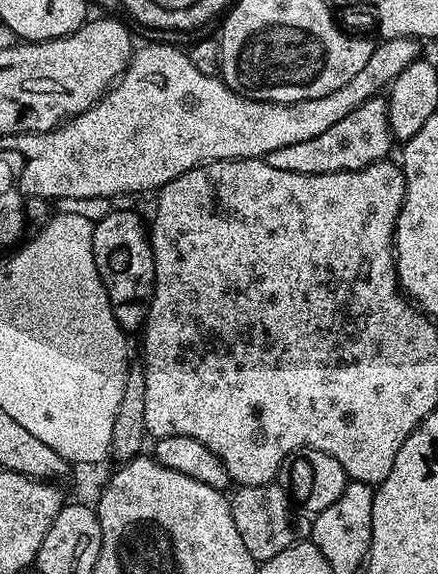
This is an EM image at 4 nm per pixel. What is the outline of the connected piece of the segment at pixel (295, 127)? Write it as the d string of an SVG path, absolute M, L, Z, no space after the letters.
M387 38L378 41L371 52L371 60L367 60L363 72L358 72L353 79L347 80L347 84L343 84L343 88L335 88L335 92L331 92L327 96L319 96L315 100L299 100L298 102L261 102L257 98L236 94L230 86L226 86L221 81L220 77L203 76L203 72L199 72L199 68L195 68L195 64L191 64L188 53L184 49L176 50L173 46L145 46L141 51L138 49L132 55L121 77L110 86L109 92L103 95L87 112L76 114L74 118L62 122L54 130L48 130L42 134L18 135L19 149L17 152L20 154L29 150L27 156L33 156L33 158L37 156L37 158L43 158L45 162L49 162L51 166L61 166L61 176L57 174L59 168L55 168L53 172L49 170L49 174L47 174L47 178L57 176L57 180L45 180L43 182L43 186L47 186L45 192L57 192L53 188L53 182L59 184L59 178L61 178L61 200L71 200L71 198L113 198L116 194L137 194L140 190L157 192L160 191L162 186L167 185L171 180L175 180L183 172L201 166L204 162L222 162L228 158L264 159L265 155L275 152L275 148L287 148L287 144L303 144L303 140L315 140L315 136L320 136L322 132L327 132L327 128L339 124L339 120L343 120L343 116L355 112L355 108L359 108L359 104L378 97L382 91L392 86L393 81L399 76L399 72L403 72L403 68L407 68L413 62L418 61L420 54L417 53L420 52L421 46L422 43L415 38Z

